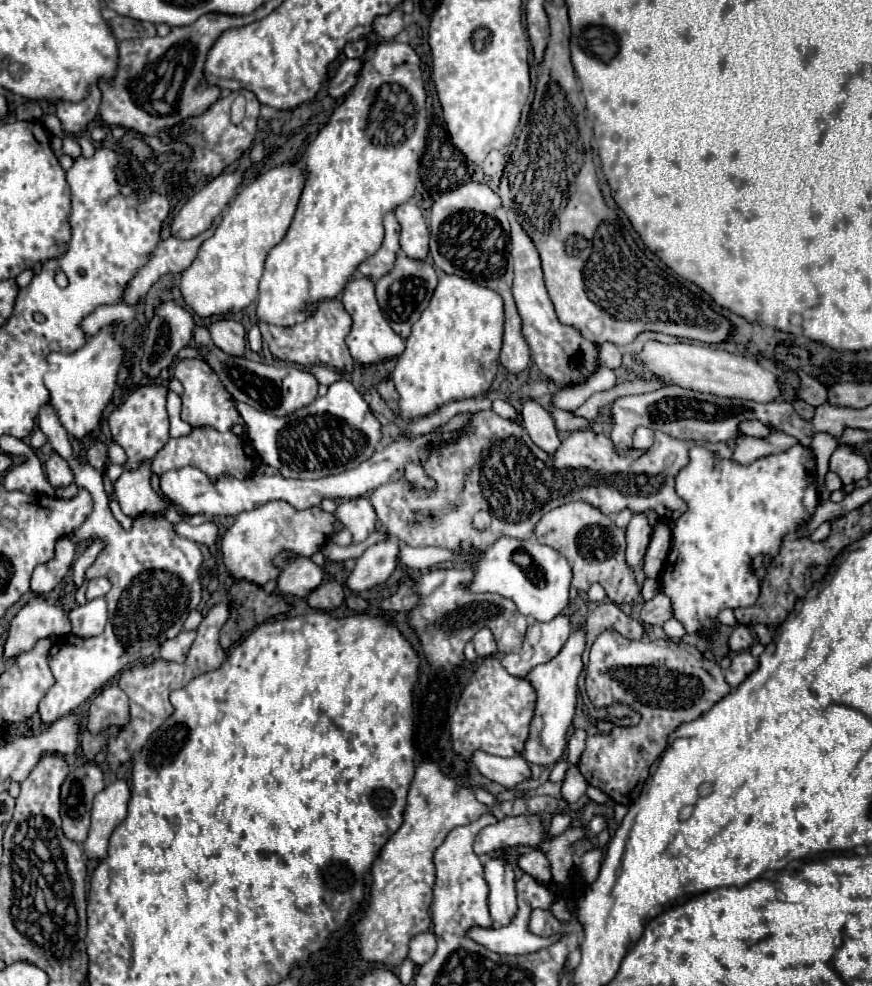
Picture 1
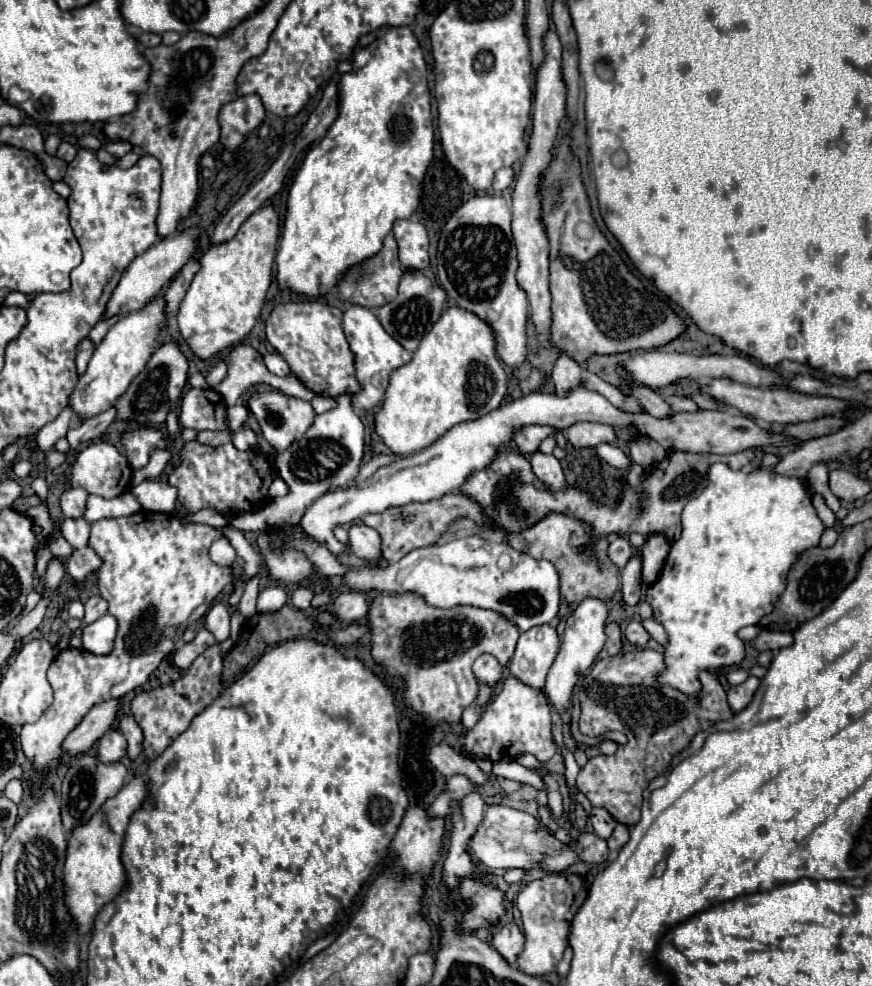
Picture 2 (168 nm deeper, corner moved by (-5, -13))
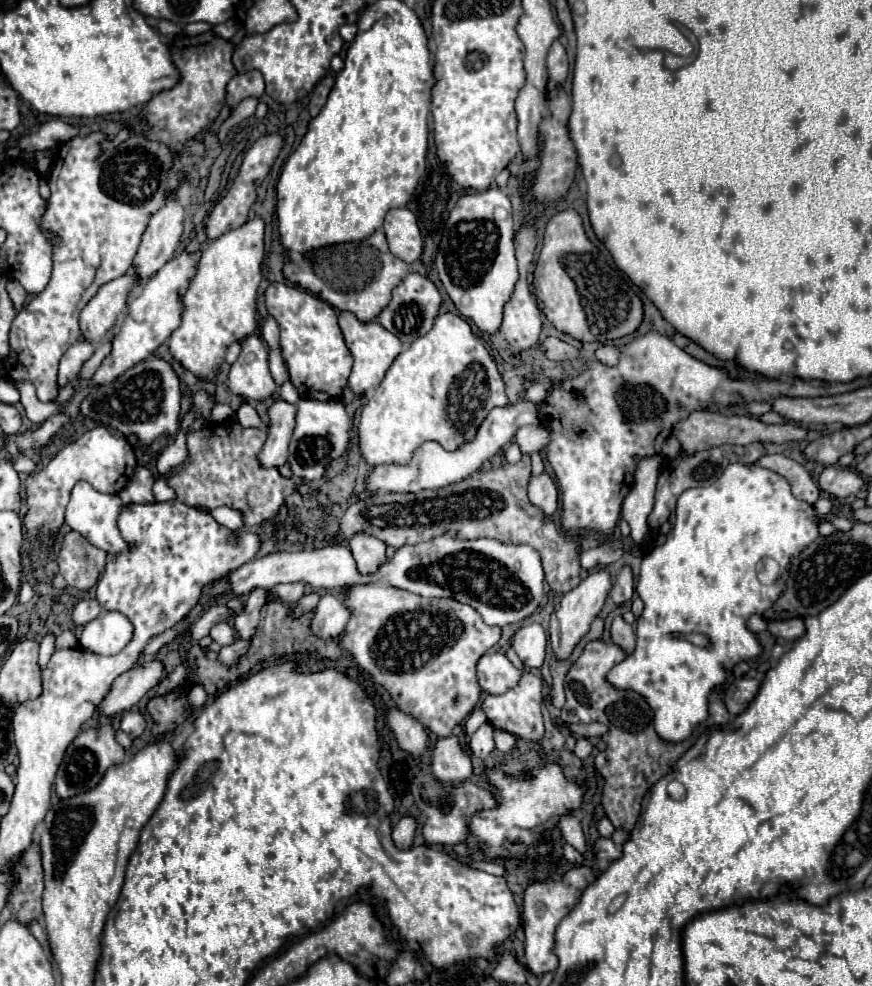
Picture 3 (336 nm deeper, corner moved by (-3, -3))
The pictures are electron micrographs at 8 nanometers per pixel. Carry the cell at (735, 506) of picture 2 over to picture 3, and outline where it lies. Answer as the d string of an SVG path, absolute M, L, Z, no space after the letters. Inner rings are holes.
M730 464L714 484L684 492L678 498L676 524L666 534L666 542L642 558L636 592L644 602L644 612L636 620L636 650L608 672L608 684L644 696L654 712L654 730L662 740L686 740L708 718L708 696L716 686L726 682L728 670L762 652L756 634L746 628L746 620L752 614L762 616L772 608L782 596L784 581L780 578L784 568L816 538L818 524L814 522L814 508L792 496L786 478L758 464ZM670 632L706 634L710 646L700 648L672 640Z

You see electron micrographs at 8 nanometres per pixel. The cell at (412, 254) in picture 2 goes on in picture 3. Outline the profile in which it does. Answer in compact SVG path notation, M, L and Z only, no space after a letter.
M392 208L384 220L384 234L388 240L390 252L412 264L422 254L422 238L416 216L408 208Z

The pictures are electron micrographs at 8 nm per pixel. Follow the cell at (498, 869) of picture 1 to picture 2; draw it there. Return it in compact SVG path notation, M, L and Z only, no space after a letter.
M510 920L504 926L500 926L498 930L494 930L494 938L492 938L492 946L510 962L516 962L516 956L520 954L522 946L524 946L524 936L520 926Z

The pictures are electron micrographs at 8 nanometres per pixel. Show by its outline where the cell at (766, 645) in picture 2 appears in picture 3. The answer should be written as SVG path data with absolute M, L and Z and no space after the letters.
M792 618L792 620L776 620L776 622L768 622L768 630L774 636L782 636L786 640L798 640L804 632L804 618Z

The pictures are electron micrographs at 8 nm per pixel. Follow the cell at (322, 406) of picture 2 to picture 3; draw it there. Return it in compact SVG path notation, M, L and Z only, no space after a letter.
M340 312L338 314L338 324L340 324L340 330L342 330L344 342L350 350L350 354L354 356L354 368L352 368L352 374L348 378L348 386L344 390L344 402L350 402L352 396L368 392L368 390L376 388L382 382L386 370L390 368L394 358L402 352L402 342L394 334L384 330L378 322L364 324L350 312Z

